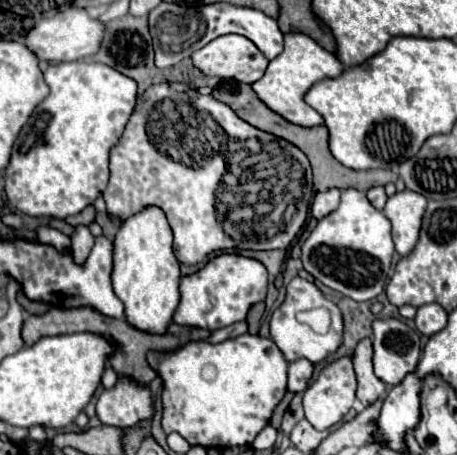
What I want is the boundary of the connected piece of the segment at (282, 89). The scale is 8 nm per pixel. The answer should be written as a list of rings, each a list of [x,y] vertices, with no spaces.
[[[289,33],[285,35],[283,53],[269,63],[263,79],[253,83],[251,87],[271,111],[279,113],[281,117],[285,117],[287,121],[295,125],[315,127],[315,125],[323,125],[323,117],[313,107],[309,107],[303,97],[317,81],[323,81],[327,77],[339,77],[343,69],[345,69],[343,63],[333,53],[325,51],[319,43],[315,43],[309,35]]]

